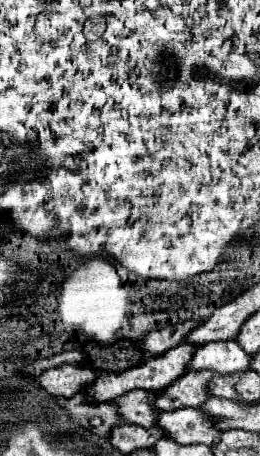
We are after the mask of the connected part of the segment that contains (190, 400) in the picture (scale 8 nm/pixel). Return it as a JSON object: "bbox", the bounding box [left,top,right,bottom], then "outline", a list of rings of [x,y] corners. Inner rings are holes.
{"bbox":[154,371,214,411],"outline":[[[190,371],[184,373],[180,379],[170,383],[164,391],[156,393],[154,407],[160,411],[174,411],[174,409],[184,409],[184,407],[200,407],[202,401],[206,401],[210,395],[206,393],[206,385],[214,373],[206,371]]]}

